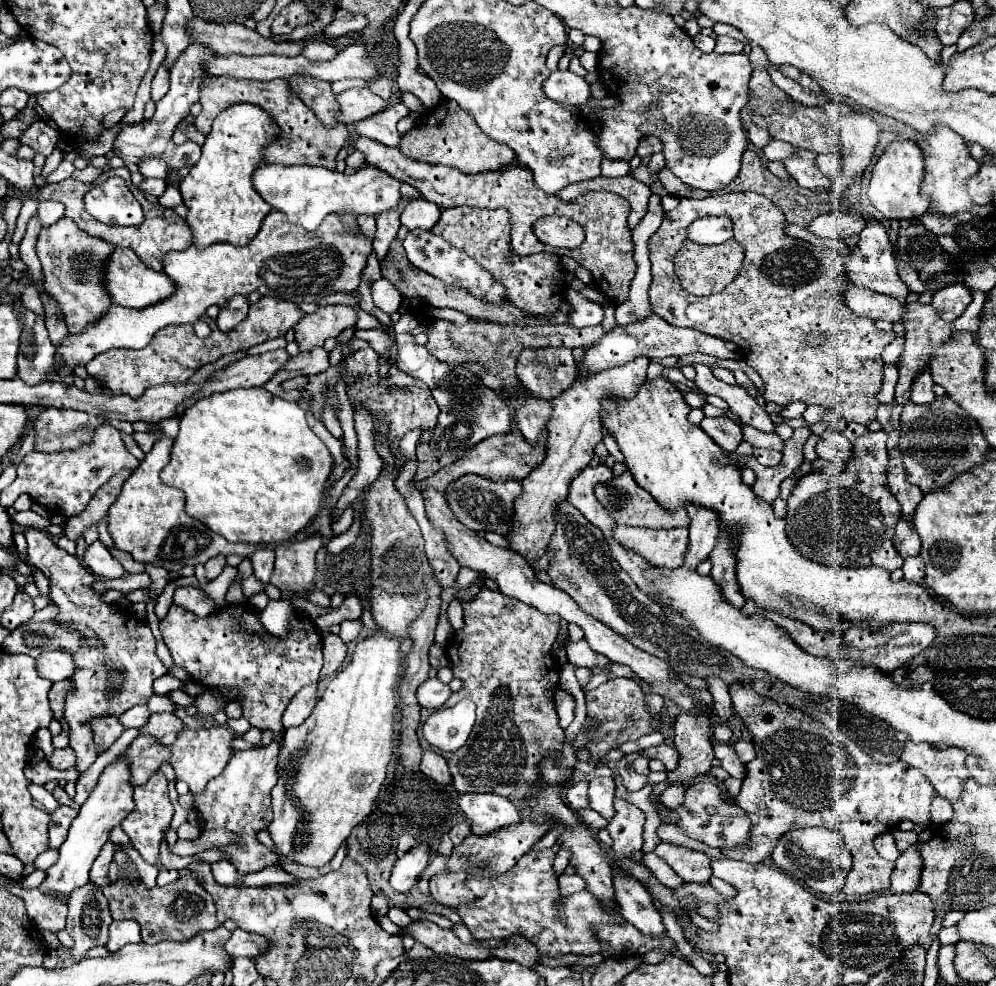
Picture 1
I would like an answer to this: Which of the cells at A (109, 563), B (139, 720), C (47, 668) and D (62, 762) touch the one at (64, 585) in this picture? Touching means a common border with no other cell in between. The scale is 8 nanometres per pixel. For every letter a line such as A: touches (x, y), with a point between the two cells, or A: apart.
A: touches (89, 569)
B: touches (132, 706)
C: touches (74, 665)
D: touches (75, 755)

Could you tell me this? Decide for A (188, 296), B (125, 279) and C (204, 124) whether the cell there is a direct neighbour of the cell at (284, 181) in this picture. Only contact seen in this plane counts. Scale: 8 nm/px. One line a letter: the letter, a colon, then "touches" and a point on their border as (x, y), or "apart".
A: touches (302, 225)
B: apart
C: touches (301, 164)

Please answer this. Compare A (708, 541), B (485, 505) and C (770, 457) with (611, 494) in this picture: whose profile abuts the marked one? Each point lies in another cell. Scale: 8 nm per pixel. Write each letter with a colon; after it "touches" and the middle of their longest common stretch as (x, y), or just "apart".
A: touches (688, 517)
B: apart
C: apart

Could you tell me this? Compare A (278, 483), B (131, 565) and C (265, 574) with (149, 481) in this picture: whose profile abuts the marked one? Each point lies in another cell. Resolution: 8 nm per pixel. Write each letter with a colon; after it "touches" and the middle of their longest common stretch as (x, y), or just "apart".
A: touches (193, 516)
B: touches (130, 554)
C: touches (256, 550)

